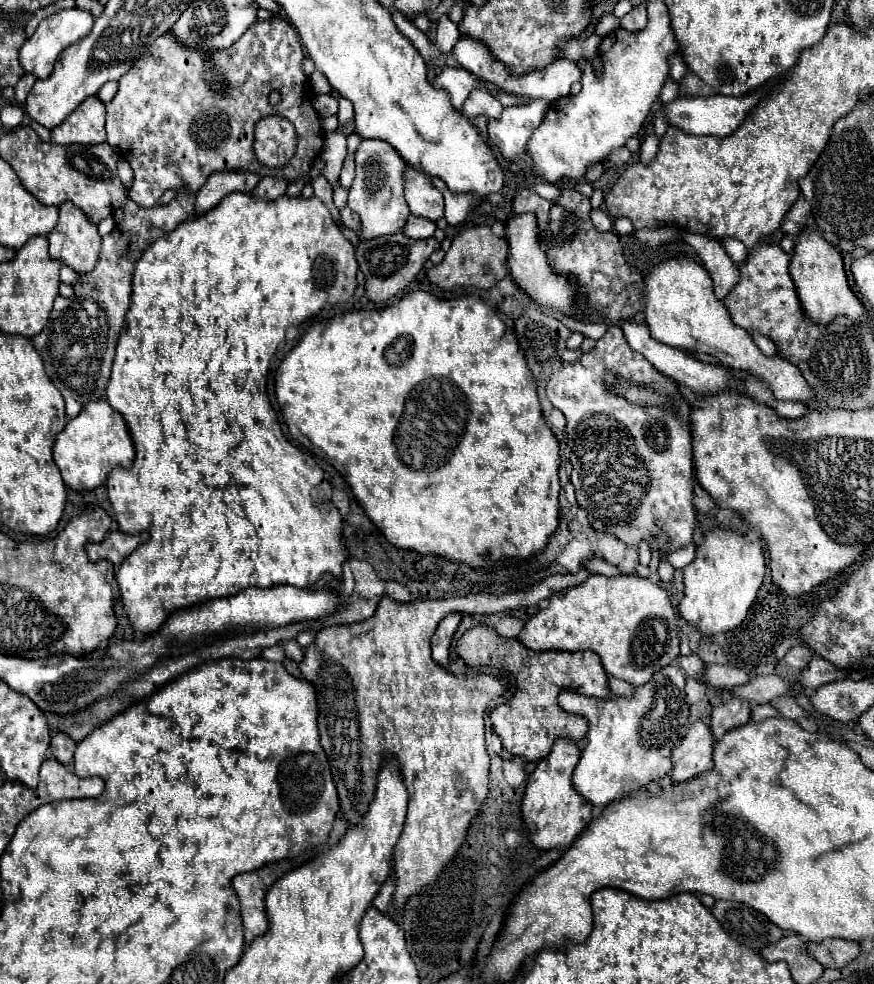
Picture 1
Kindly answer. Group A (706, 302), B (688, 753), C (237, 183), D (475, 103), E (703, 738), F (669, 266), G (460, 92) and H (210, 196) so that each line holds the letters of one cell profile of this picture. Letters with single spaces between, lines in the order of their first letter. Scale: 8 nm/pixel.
A F
B E
C H
D
G

